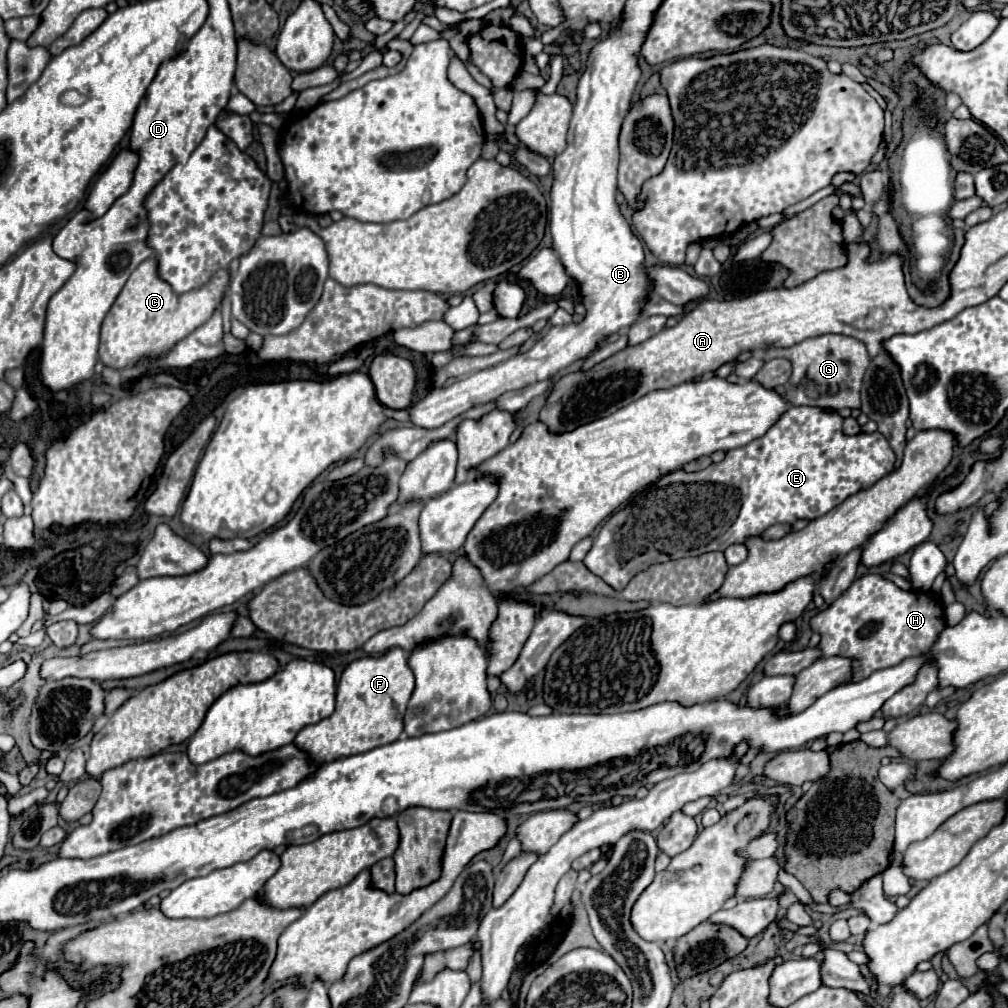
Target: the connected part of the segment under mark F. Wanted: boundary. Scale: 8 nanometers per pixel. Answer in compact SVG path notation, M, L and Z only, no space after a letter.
M393 647L379 657L353 661L337 685L335 713L315 725L307 725L295 737L295 745L309 751L315 763L329 763L339 757L371 751L403 737L403 715L415 689L415 677L401 647Z

